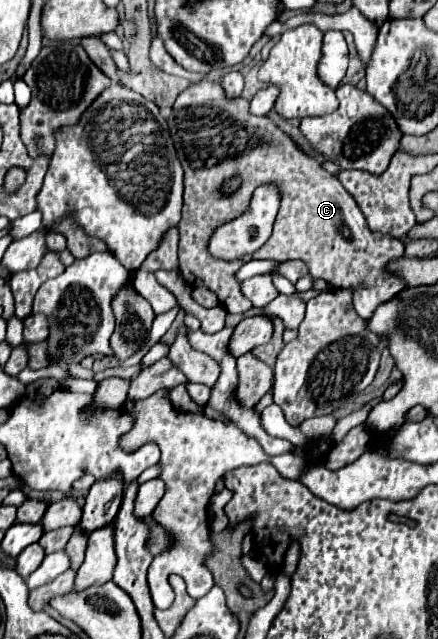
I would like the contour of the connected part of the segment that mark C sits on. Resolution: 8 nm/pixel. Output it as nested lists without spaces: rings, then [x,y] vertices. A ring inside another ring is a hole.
[[[208,79],[188,87],[178,95],[172,115],[168,119],[170,125],[170,135],[174,139],[178,159],[184,167],[184,207],[182,207],[182,219],[178,225],[180,231],[180,273],[184,281],[192,287],[208,287],[218,295],[220,305],[228,309],[228,313],[246,313],[252,309],[252,303],[242,295],[240,285],[242,281],[236,279],[236,271],[252,261],[252,259],[276,259],[276,261],[288,261],[288,259],[300,259],[308,265],[310,275],[316,279],[324,279],[332,283],[332,287],[356,287],[354,291],[354,307],[362,319],[370,319],[372,313],[376,311],[378,305],[394,299],[404,287],[406,281],[400,275],[390,273],[386,267],[392,259],[398,259],[404,255],[404,243],[400,251],[400,239],[394,239],[392,235],[382,235],[382,233],[372,233],[368,229],[368,223],[358,207],[358,203],[352,199],[352,195],[342,187],[336,175],[328,173],[322,169],[322,165],[306,155],[284,131],[280,131],[272,119],[256,117],[250,113],[250,101],[244,97],[238,99],[226,99],[220,83],[212,83]],[[234,177],[242,177],[242,187],[230,197],[230,199],[218,199],[218,187]],[[268,181],[276,181],[282,187],[282,207],[280,215],[284,221],[278,221],[274,225],[274,235],[250,256],[245,256],[238,261],[220,261],[208,253],[208,241],[212,233],[228,223],[230,219],[242,215],[246,211],[254,190]]]

